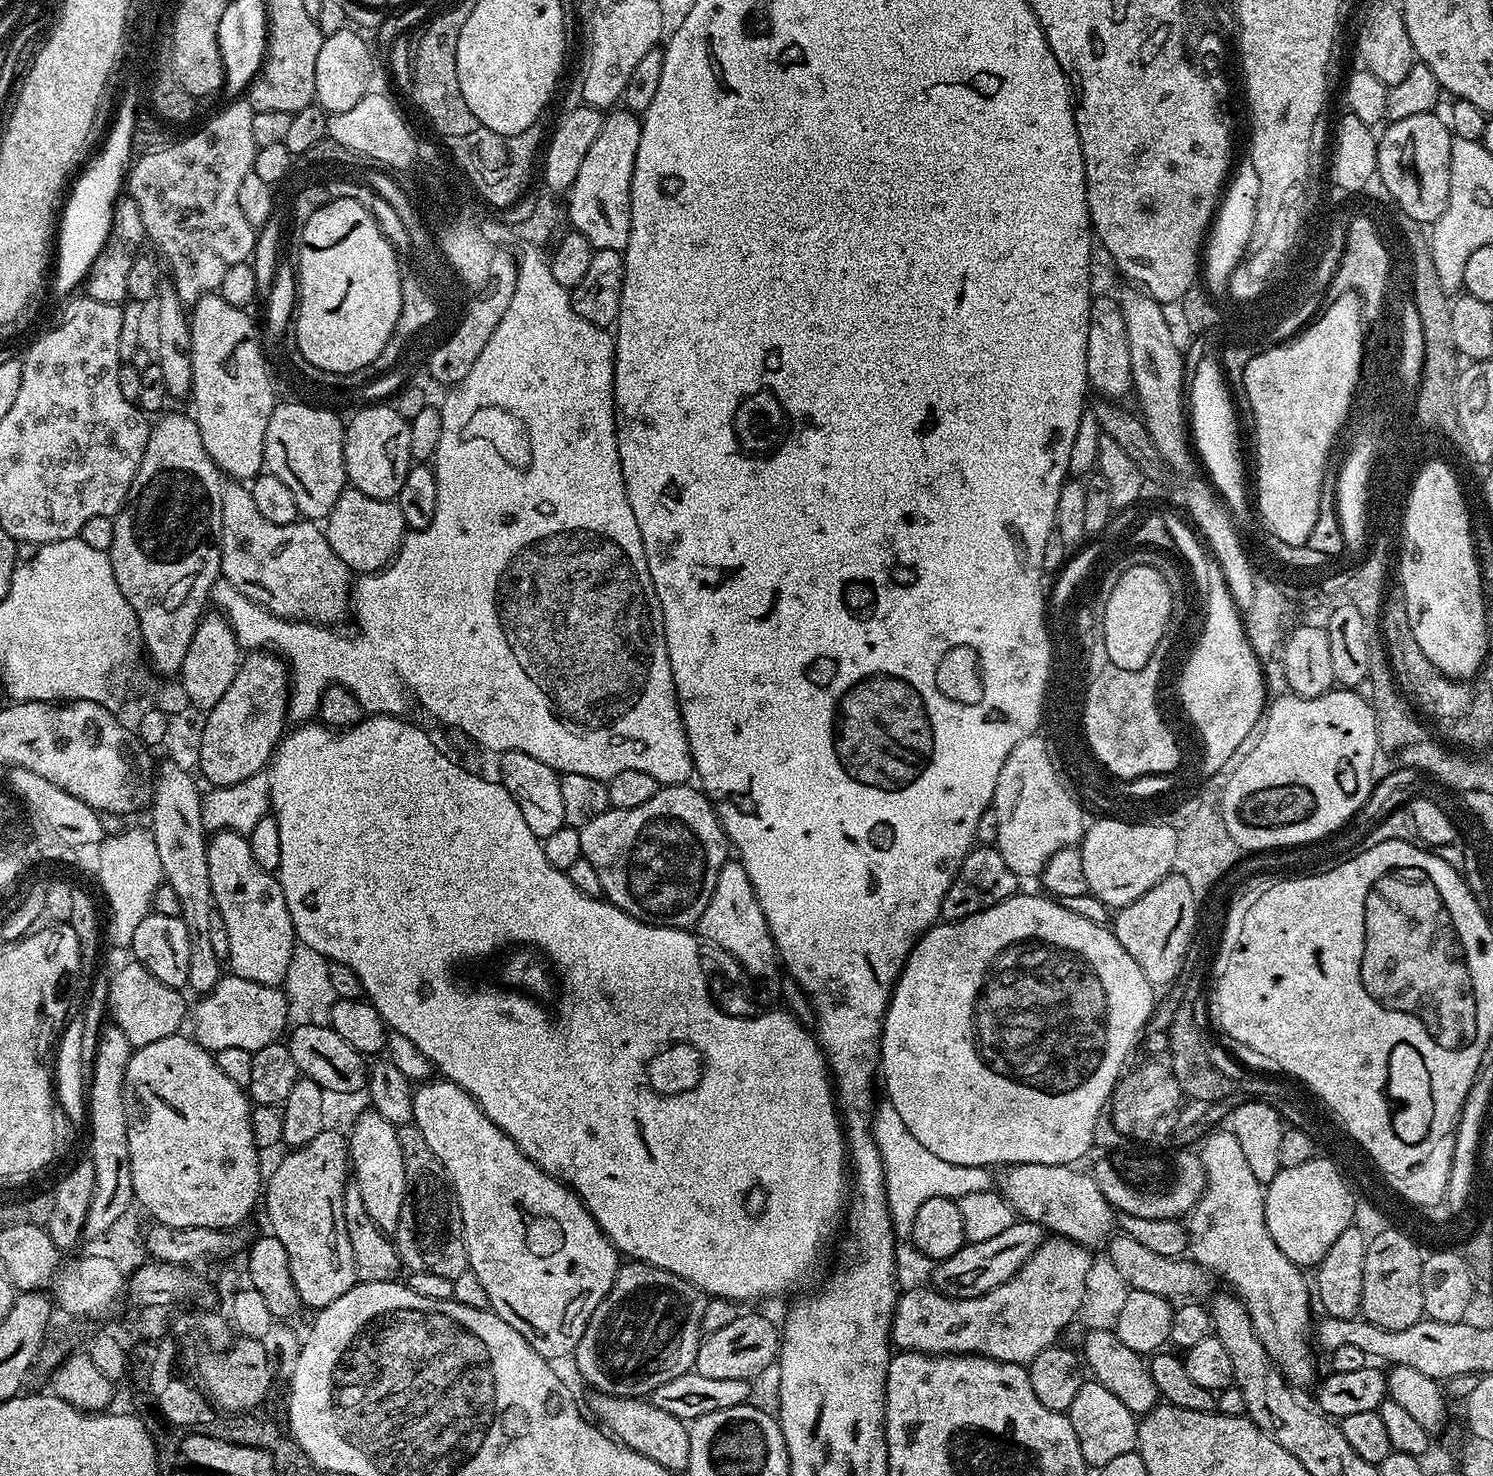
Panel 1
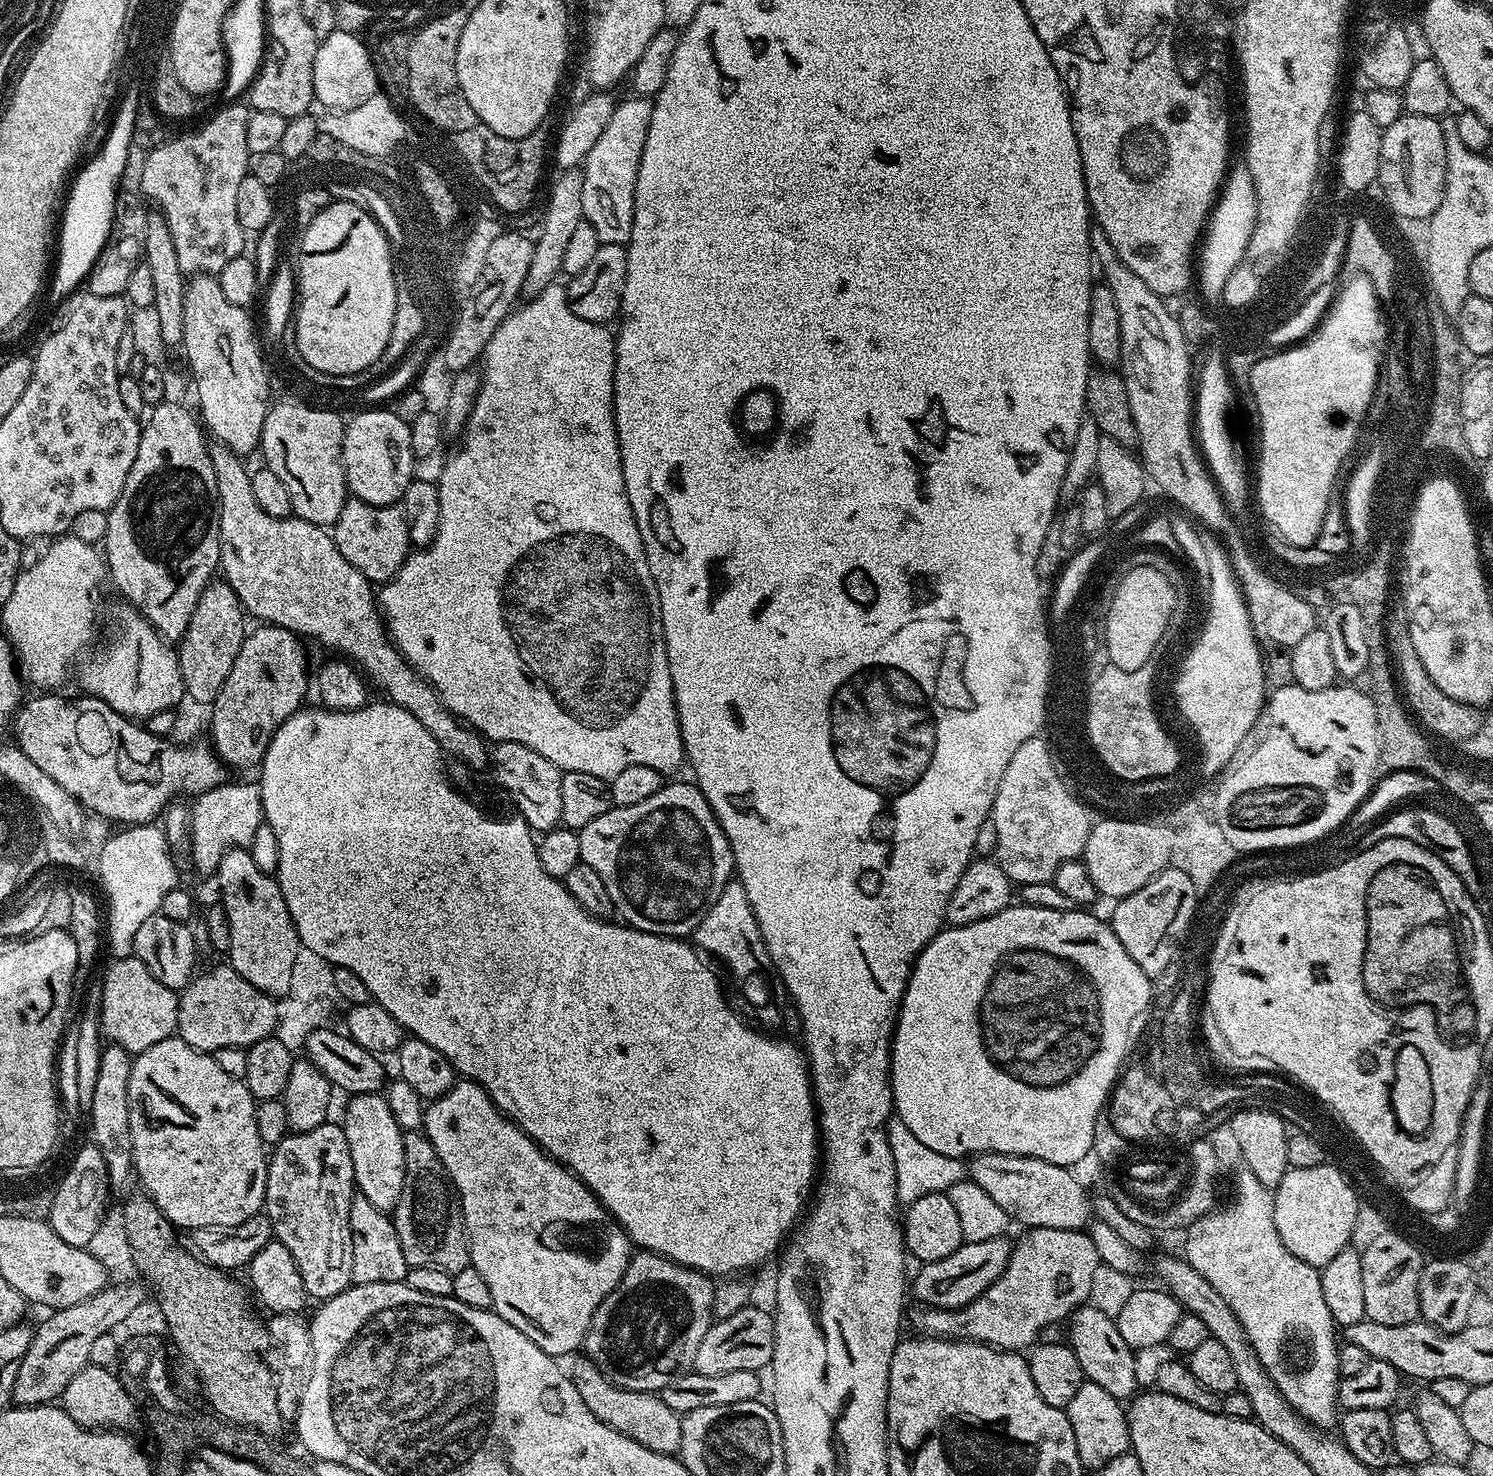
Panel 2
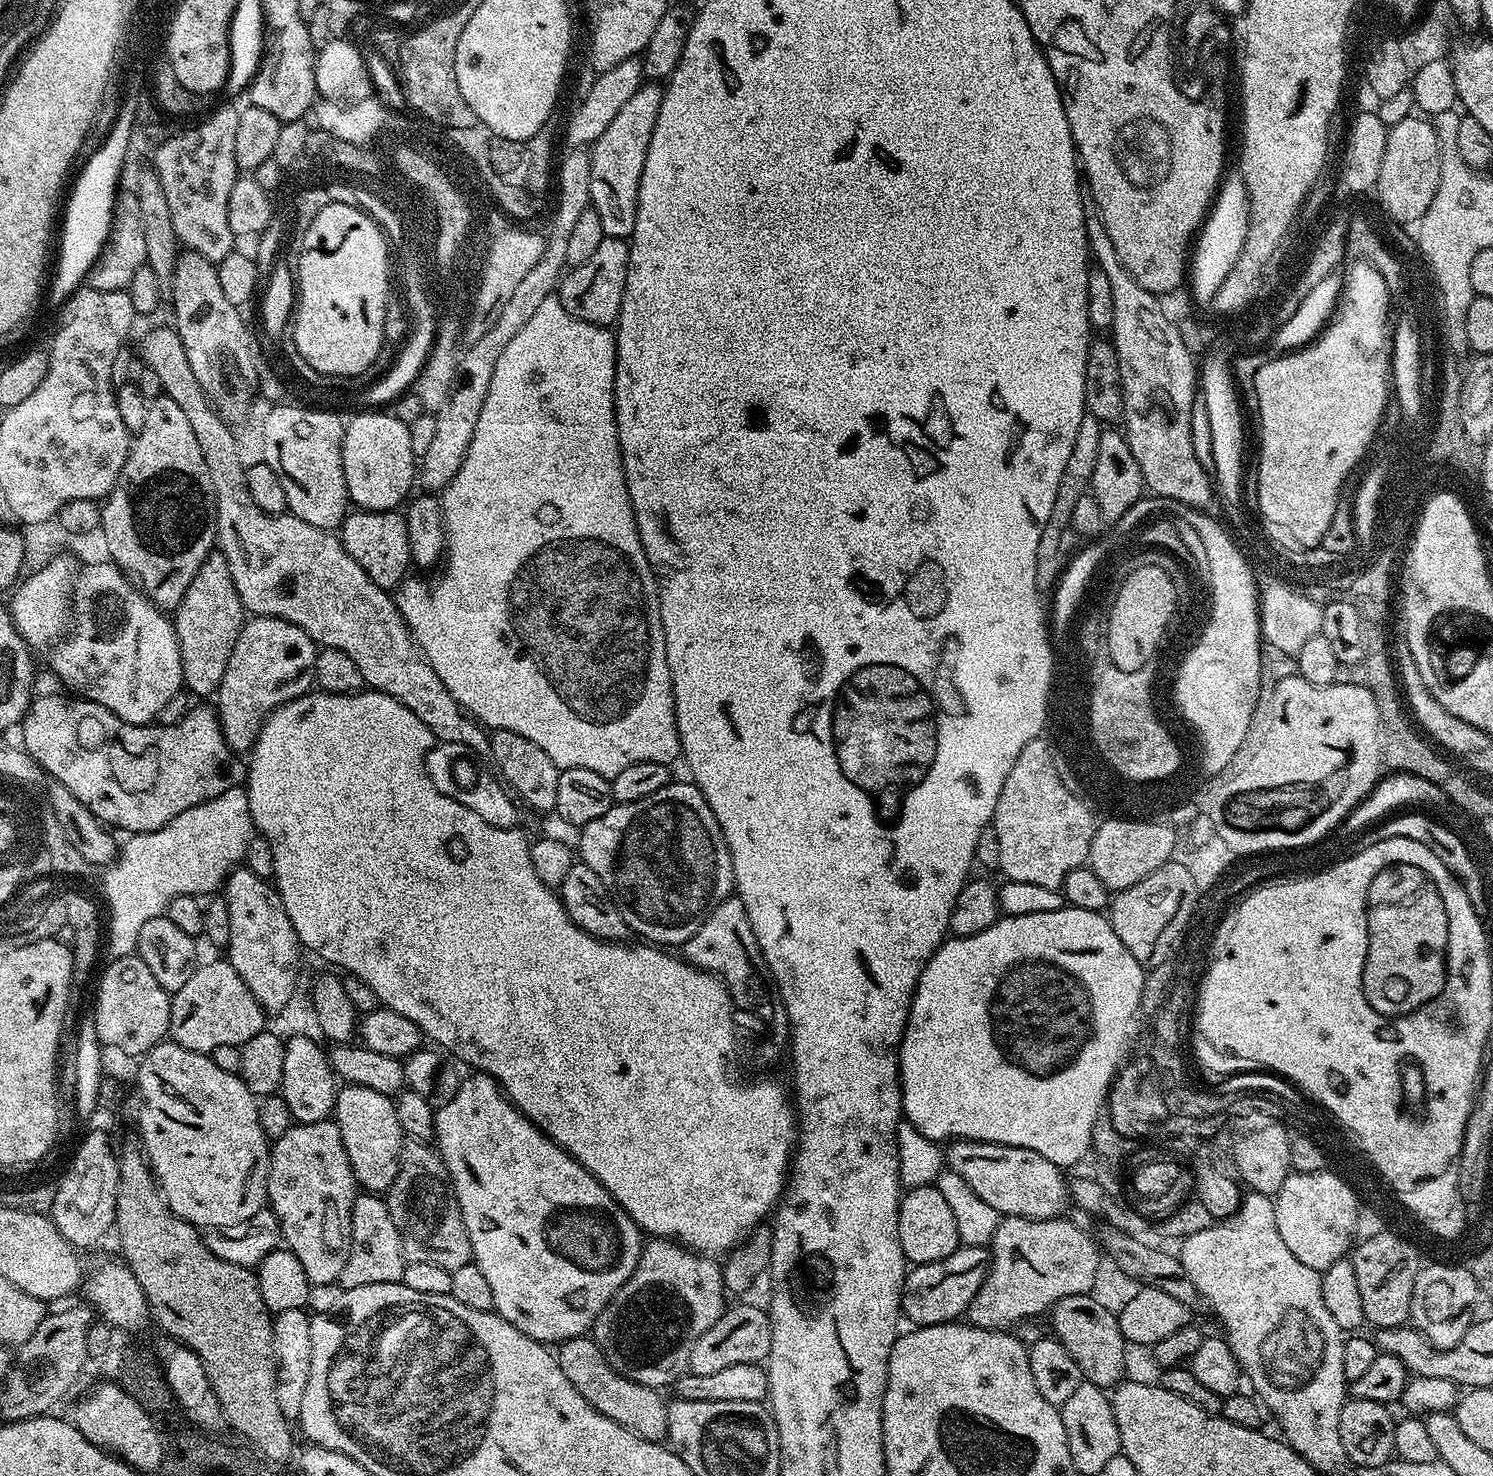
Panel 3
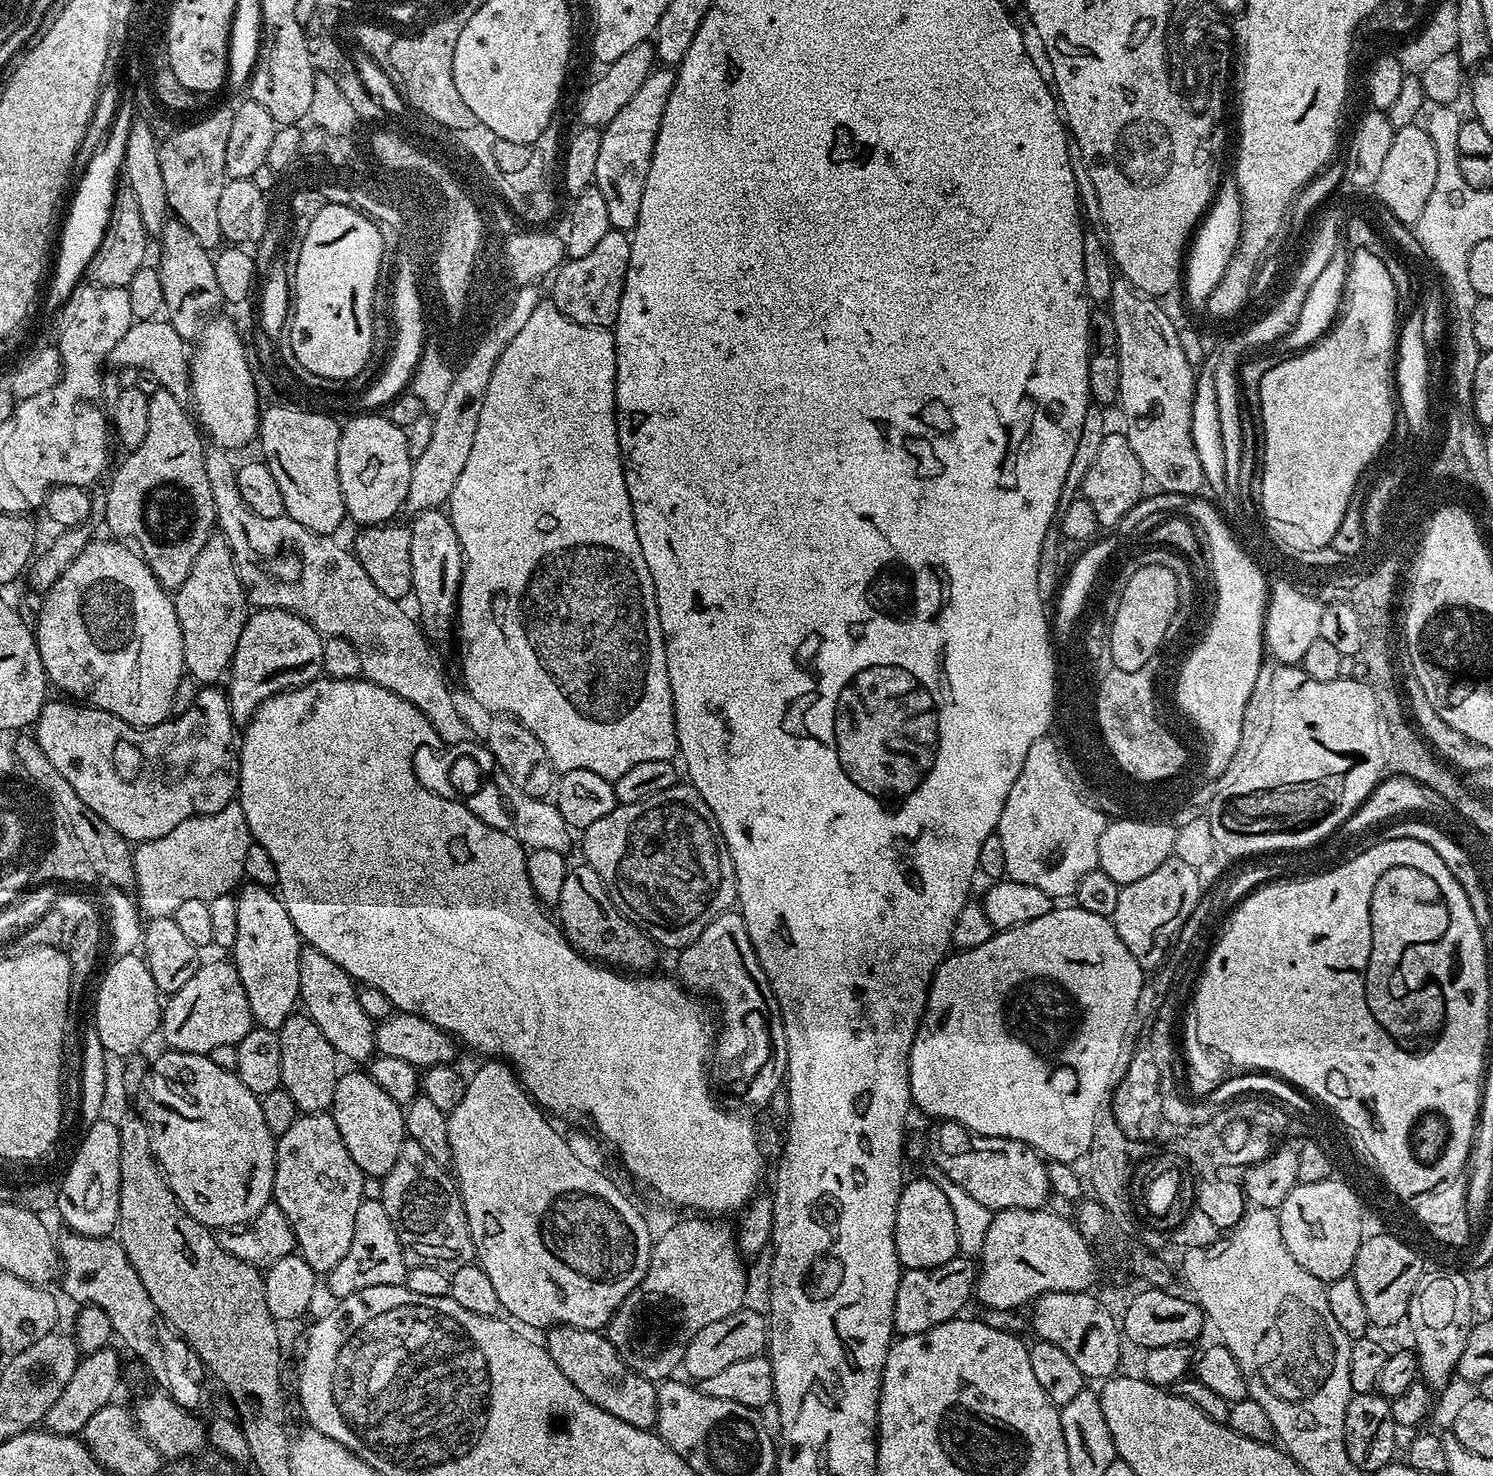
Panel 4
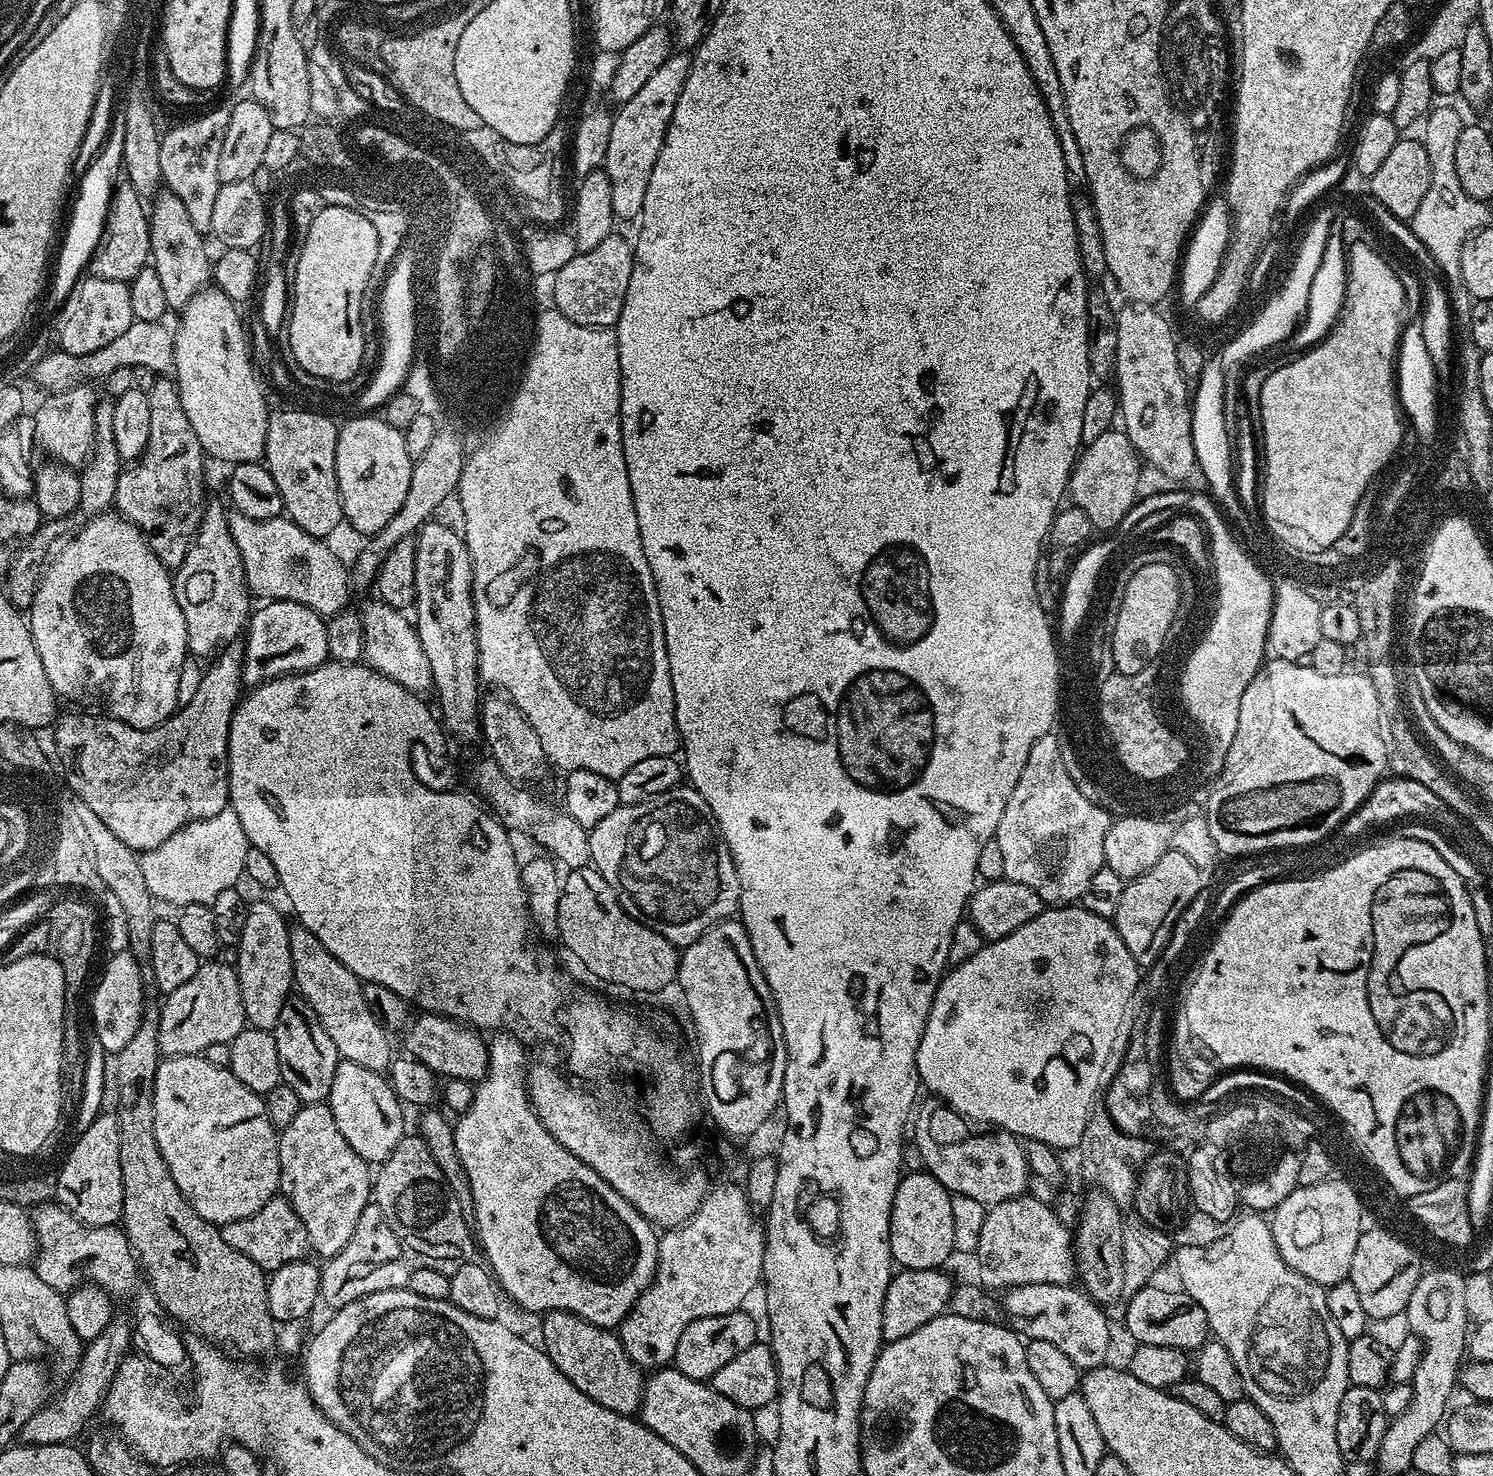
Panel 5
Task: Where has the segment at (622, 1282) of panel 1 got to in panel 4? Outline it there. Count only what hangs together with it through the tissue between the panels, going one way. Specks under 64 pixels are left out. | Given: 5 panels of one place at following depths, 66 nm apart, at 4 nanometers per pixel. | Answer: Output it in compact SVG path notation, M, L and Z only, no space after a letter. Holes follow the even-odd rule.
M692 1218L696 1220L680 1220L673 1228L668 1228L664 1233L655 1237L652 1253L650 1254L650 1266L646 1266L646 1274L642 1278L642 1282L638 1282L638 1286L634 1286L634 1290L630 1290L630 1294L626 1294L626 1298L622 1302L622 1306L618 1306L618 1310L613 1314L612 1320L606 1326L606 1335L610 1343L614 1346L614 1350L618 1350L618 1354L622 1358L622 1362L632 1372L642 1374L648 1380L653 1382L663 1382L673 1375L675 1368L679 1369L684 1362L684 1347L690 1342L690 1338L694 1338L694 1334L698 1334L698 1330L702 1330L705 1326L710 1326L710 1322L719 1322L721 1318L726 1318L726 1314L734 1314L740 1308L745 1307L746 1300L744 1295L748 1292L748 1272L744 1269L746 1264L745 1257L741 1256L739 1248L736 1246L734 1239L733 1225L723 1224L720 1218Z

